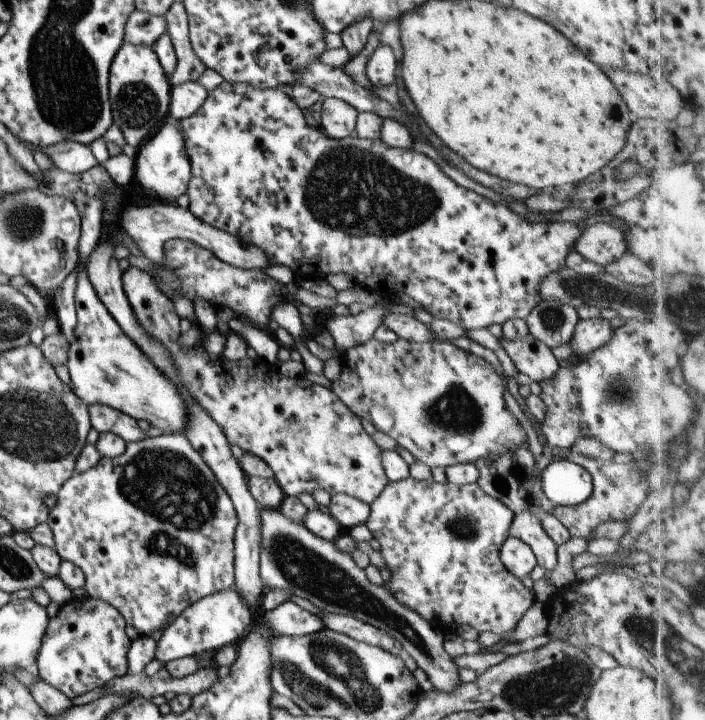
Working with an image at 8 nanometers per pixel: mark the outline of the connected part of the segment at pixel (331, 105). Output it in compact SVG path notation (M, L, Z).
M336 97L322 100L320 128L325 136L343 139L352 136L356 130L358 110L352 104Z

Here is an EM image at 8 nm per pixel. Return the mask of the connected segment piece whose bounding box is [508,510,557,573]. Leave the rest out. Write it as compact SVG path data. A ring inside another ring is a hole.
M524 510L513 516L508 536L528 544L536 555L538 566L544 568L547 573L556 568L557 545L546 534L540 519L536 518L532 512Z

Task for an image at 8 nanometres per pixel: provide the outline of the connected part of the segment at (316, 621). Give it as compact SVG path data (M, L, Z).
M293 601L283 602L274 610L266 610L262 624L274 634L288 636L306 636L326 628L322 618L302 609Z

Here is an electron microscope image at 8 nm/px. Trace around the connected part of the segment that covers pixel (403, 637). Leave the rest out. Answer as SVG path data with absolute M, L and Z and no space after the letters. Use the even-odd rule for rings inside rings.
M260 509L260 574L270 588L280 588L310 600L325 612L354 616L391 634L414 658L418 668L426 672L438 692L452 692L462 684L458 666L443 646L443 633L436 632L429 622L408 606L400 604L385 586L372 584L364 569L356 565L351 554L344 554L333 541L314 536L303 523L286 518L278 509Z

